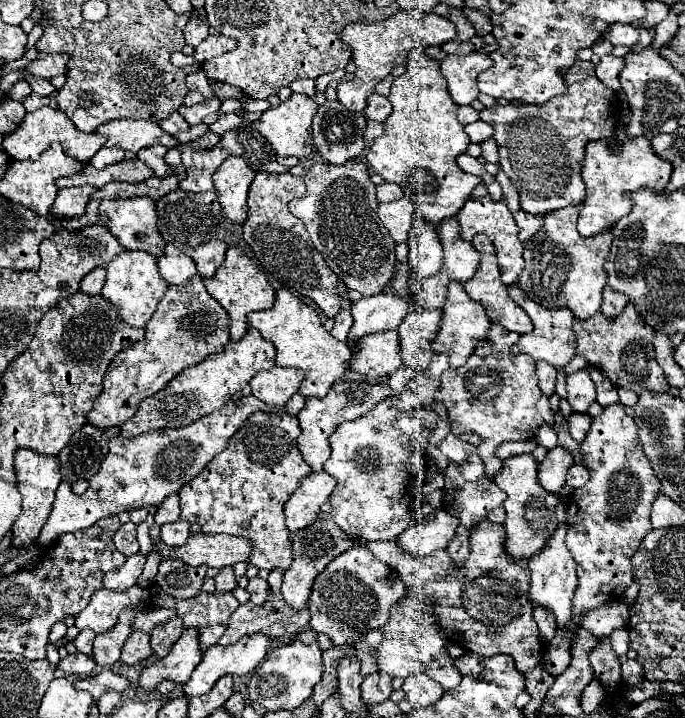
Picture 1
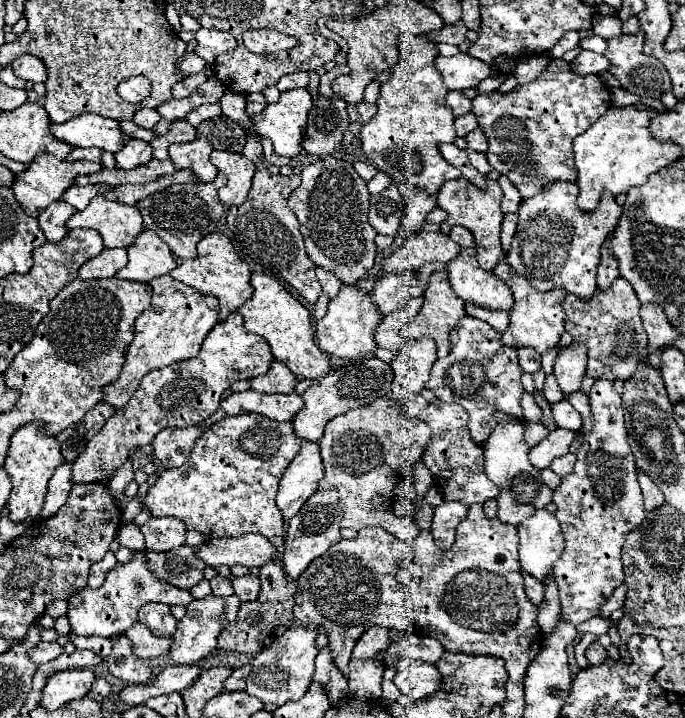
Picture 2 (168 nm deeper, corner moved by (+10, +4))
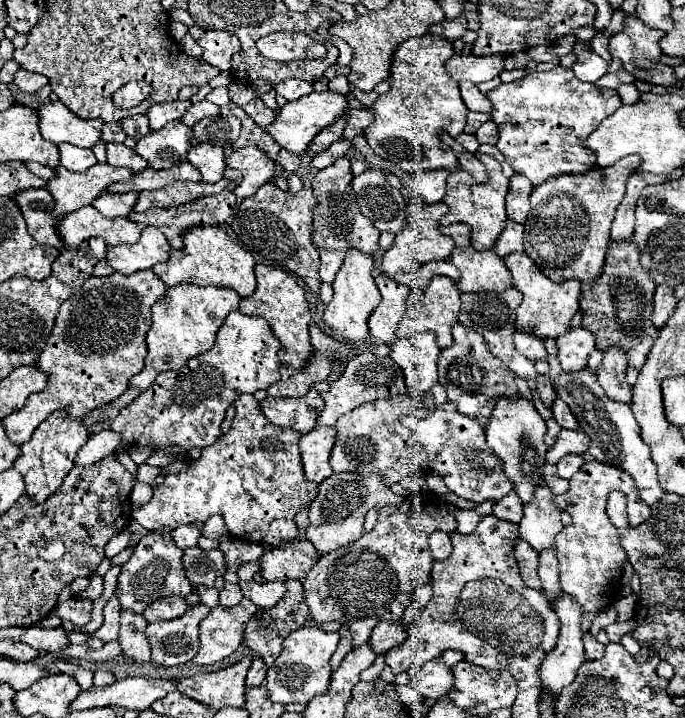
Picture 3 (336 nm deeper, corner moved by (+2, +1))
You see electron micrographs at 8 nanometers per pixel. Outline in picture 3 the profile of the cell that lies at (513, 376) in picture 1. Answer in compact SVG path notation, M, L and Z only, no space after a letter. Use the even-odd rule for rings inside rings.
M456 323L452 327L452 337L454 345L448 349L440 351L438 359L438 383L446 387L448 399L456 405L456 409L486 427L488 417L492 413L492 407L498 397L516 397L516 383L514 383L514 373L510 369L504 369L500 359L496 359L490 349L486 339L470 329L464 329L462 323Z

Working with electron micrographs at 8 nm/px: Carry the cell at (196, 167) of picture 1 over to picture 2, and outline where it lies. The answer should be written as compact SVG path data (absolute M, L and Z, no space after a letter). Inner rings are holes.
M196 138L194 142L186 142L186 144L170 144L168 152L176 168L178 170L190 168L198 178L198 182L210 182L218 174L218 170L208 160L212 152L212 144L204 138Z

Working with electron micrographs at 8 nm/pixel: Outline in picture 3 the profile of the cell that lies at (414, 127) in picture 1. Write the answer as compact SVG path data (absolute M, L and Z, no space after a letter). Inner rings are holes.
M426 33L422 37L406 39L394 51L390 63L390 91L380 95L370 107L374 121L366 127L364 137L376 155L396 163L402 171L428 169L456 169L454 151L440 139L440 133L458 137L464 131L466 113L458 83L446 73L444 63L454 55L452 41Z

